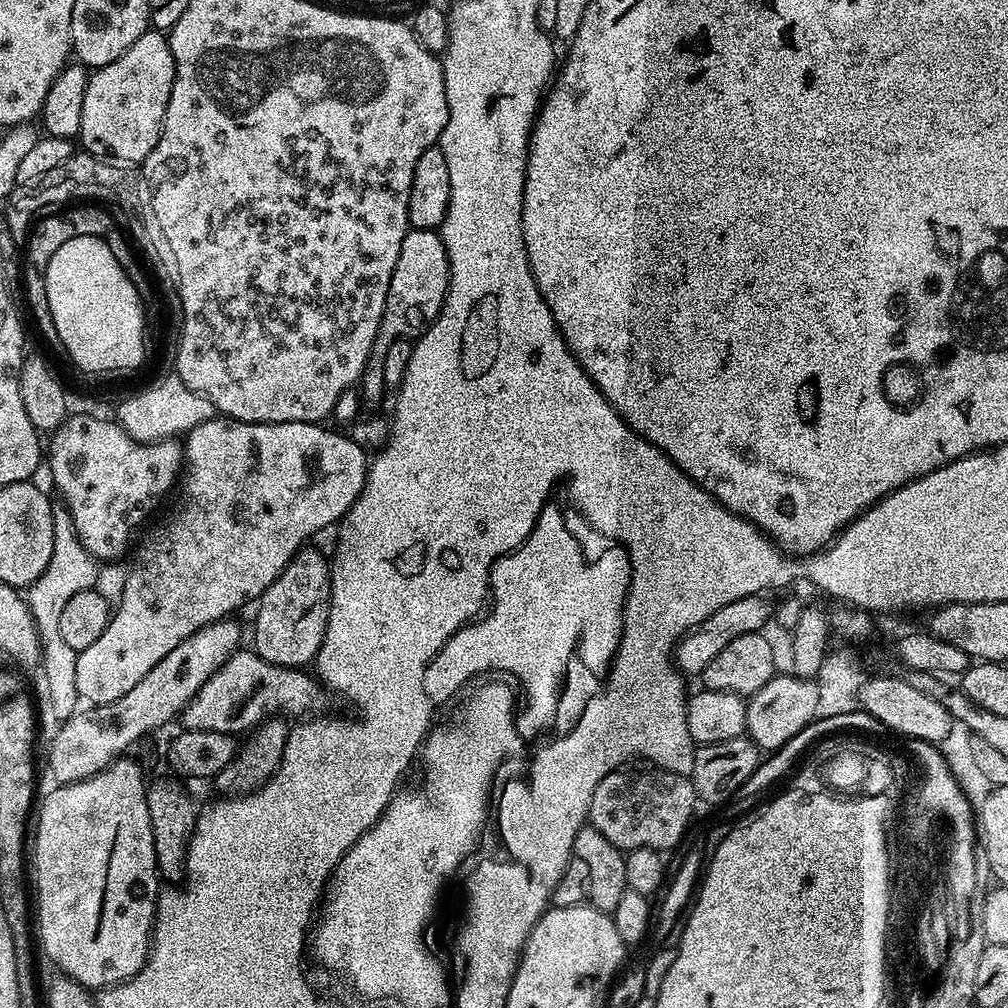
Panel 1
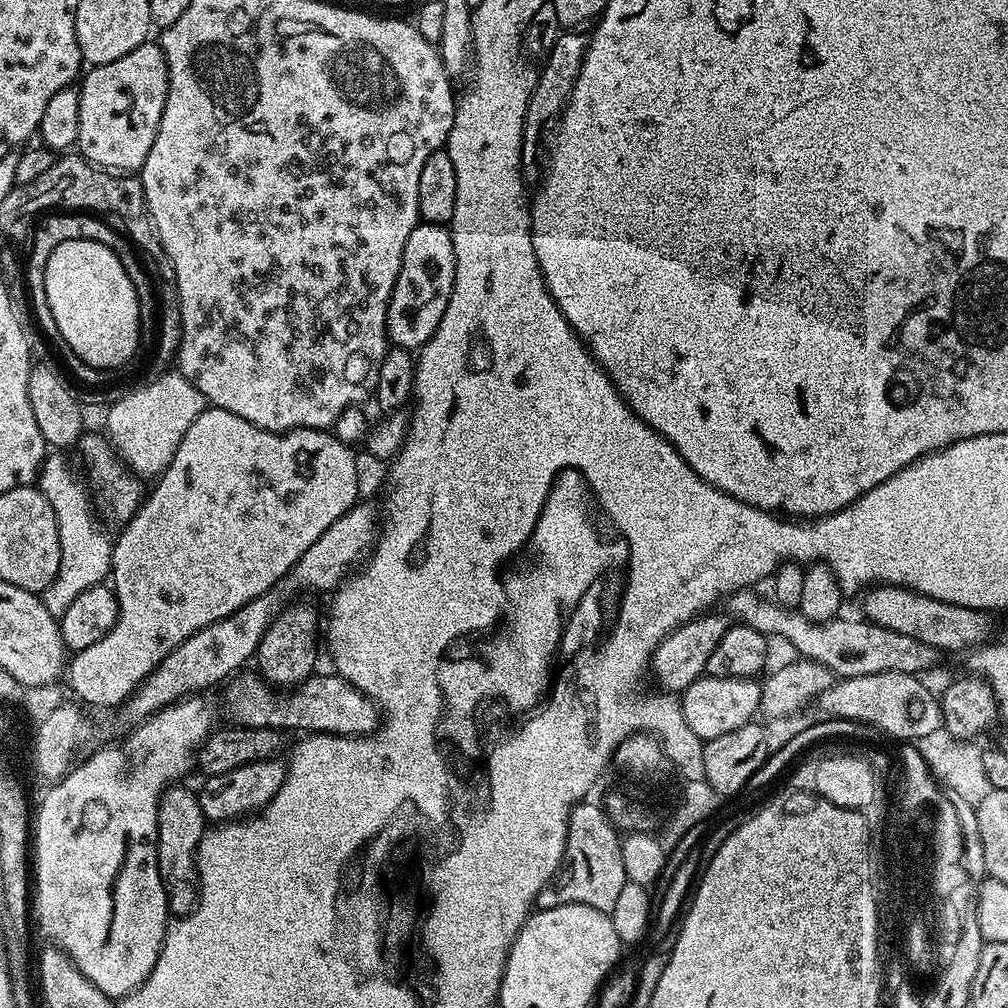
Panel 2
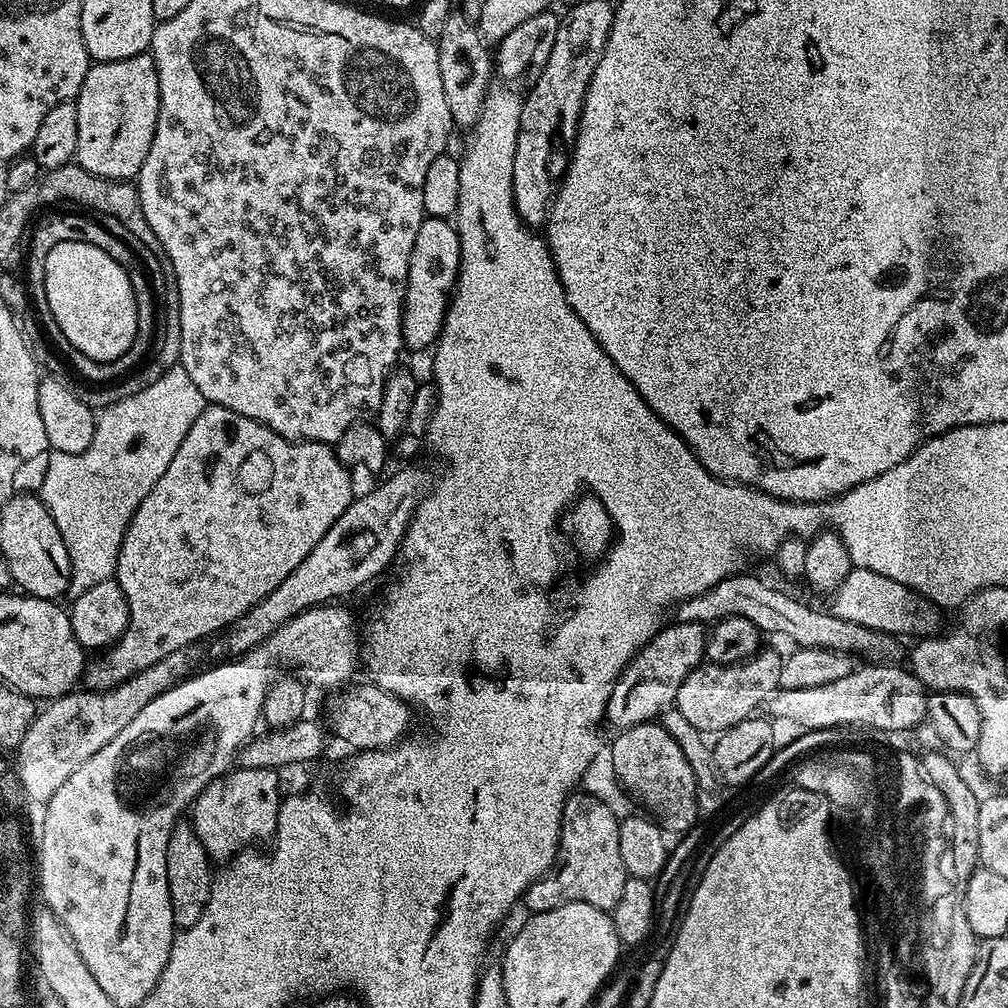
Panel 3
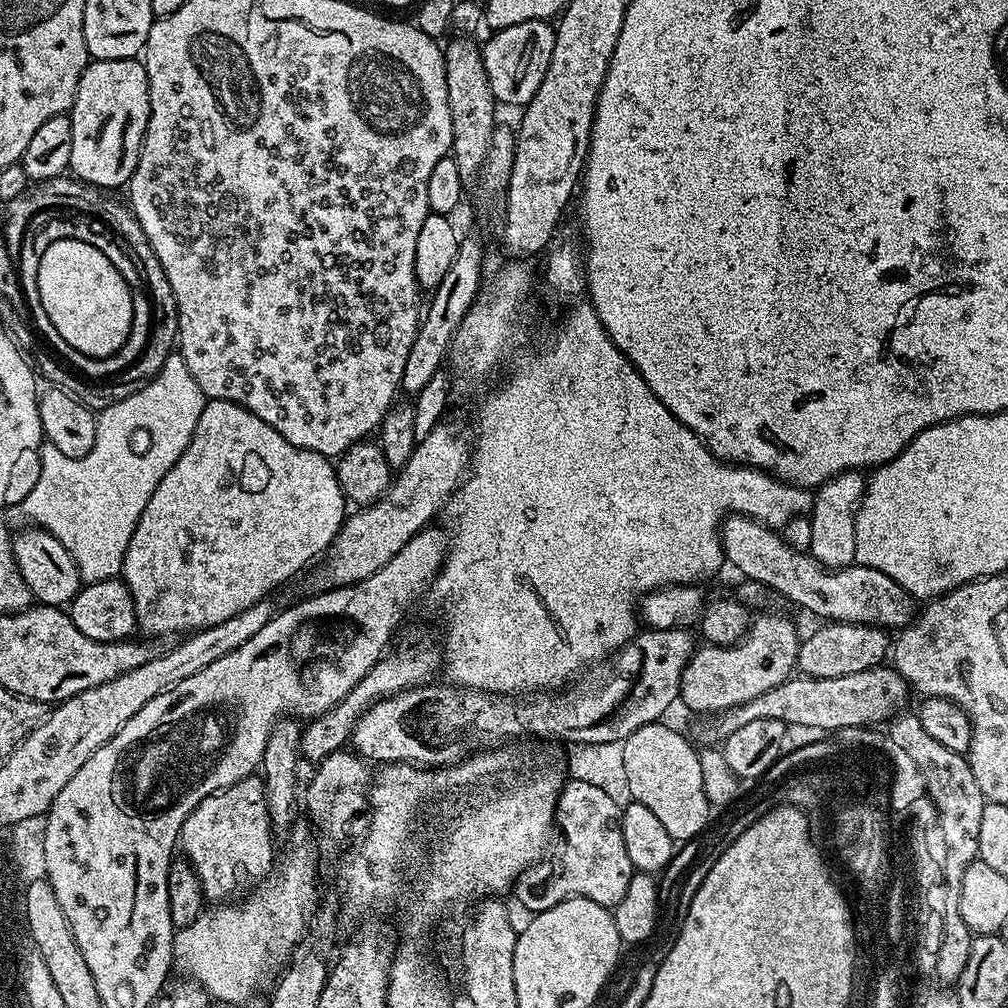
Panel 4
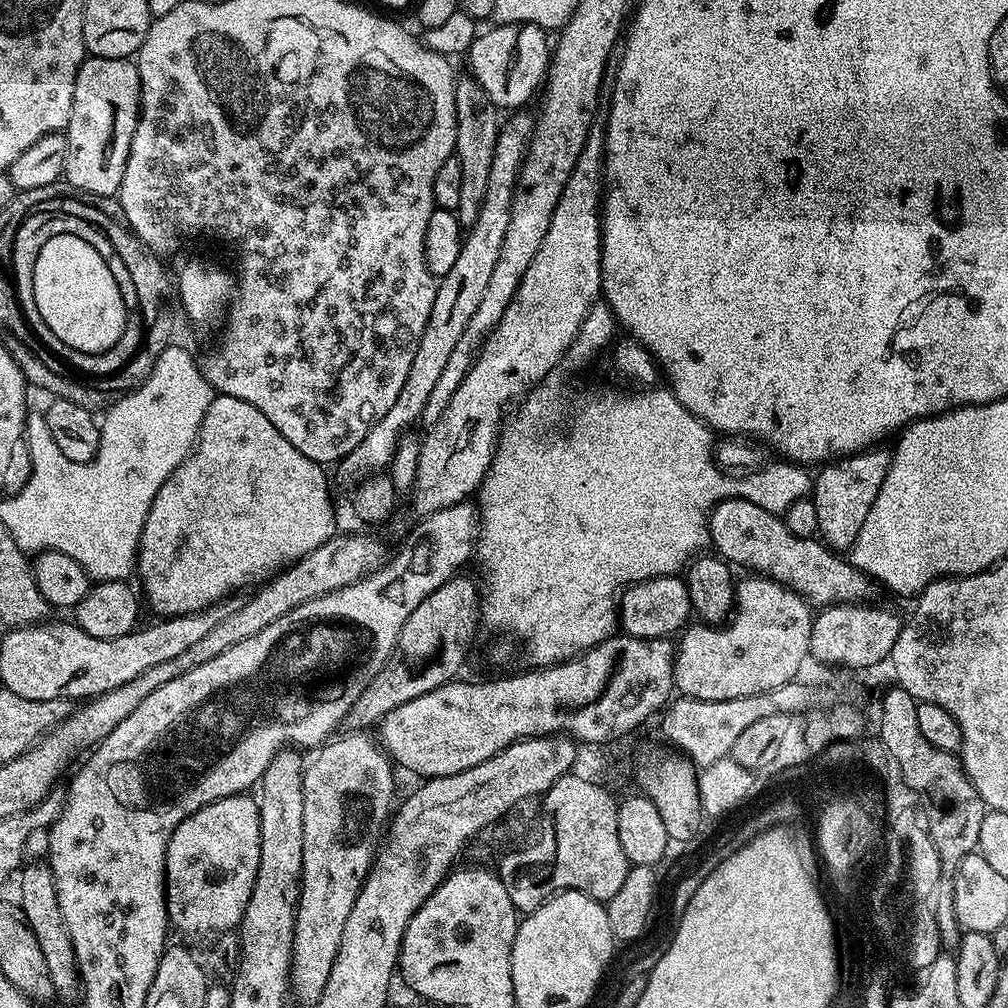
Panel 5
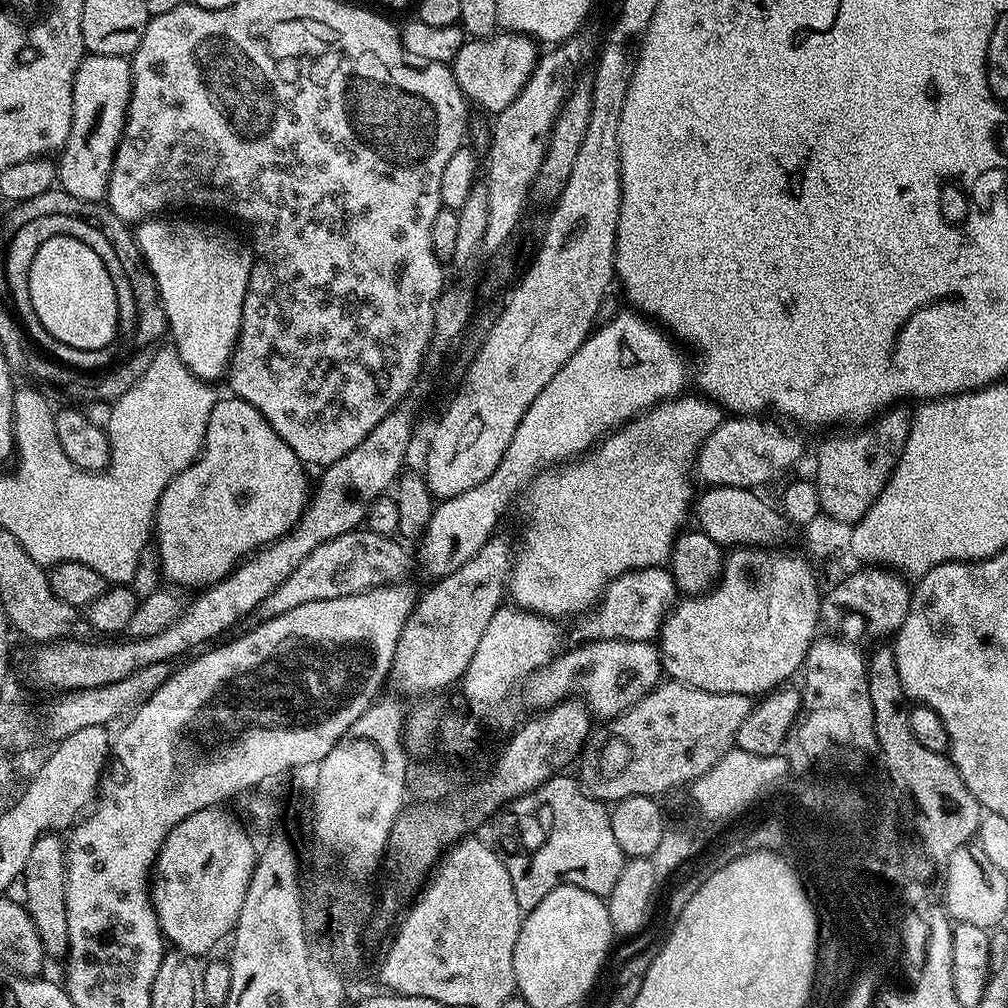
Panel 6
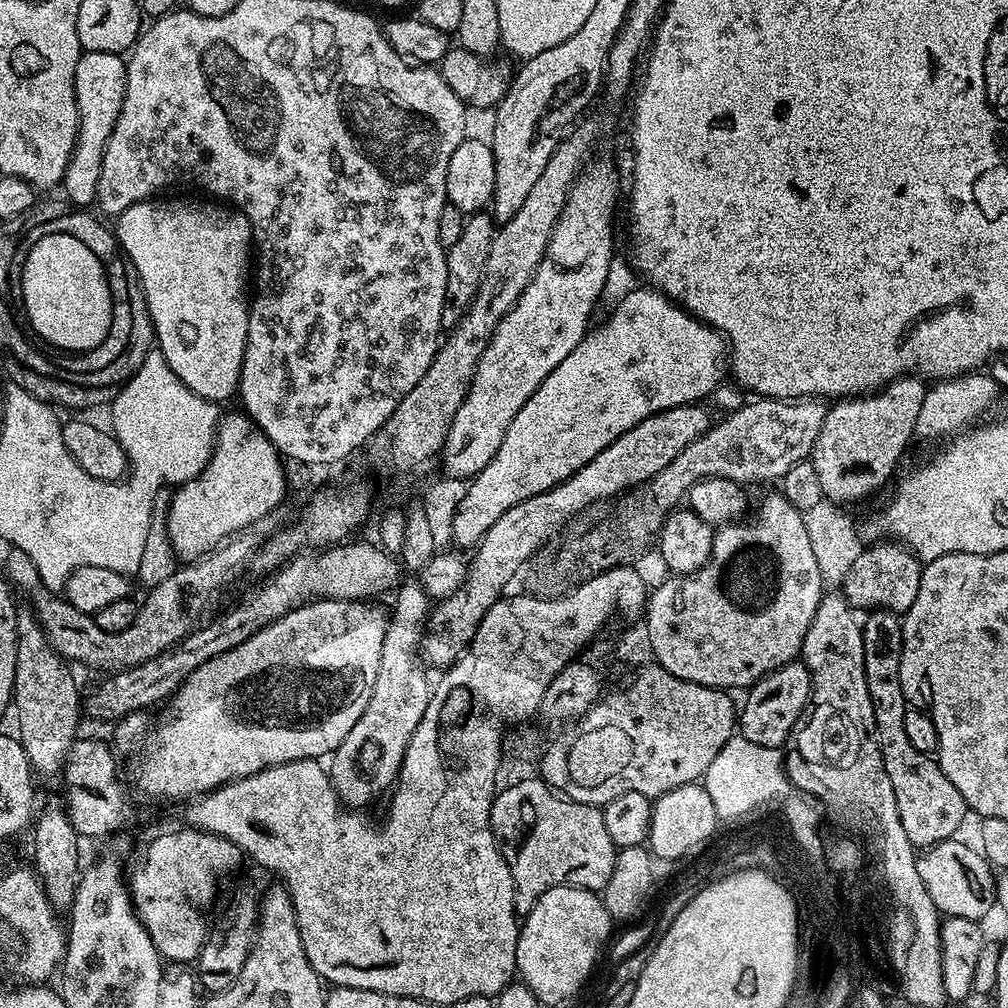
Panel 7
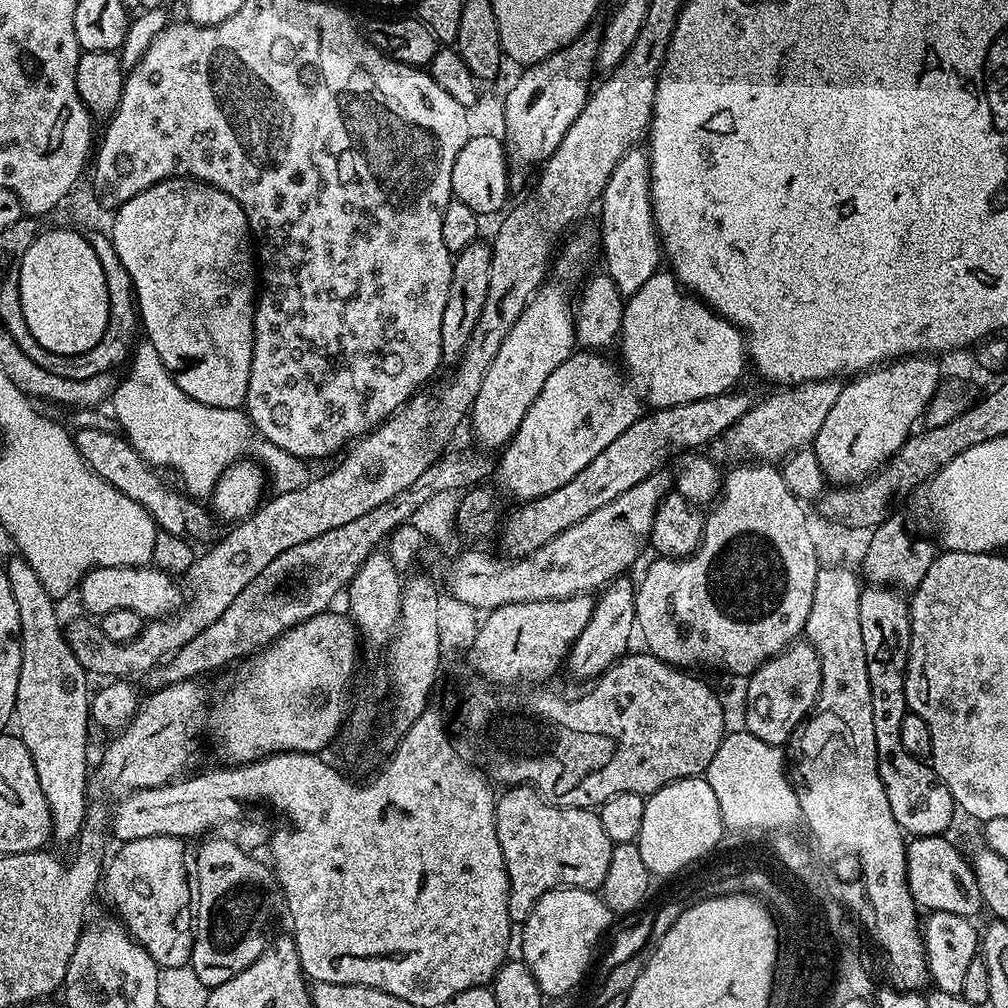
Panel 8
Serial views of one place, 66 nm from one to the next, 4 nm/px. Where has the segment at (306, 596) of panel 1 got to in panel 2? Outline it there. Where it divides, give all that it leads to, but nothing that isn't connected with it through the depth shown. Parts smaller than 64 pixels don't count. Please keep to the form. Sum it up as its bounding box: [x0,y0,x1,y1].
[254,602,317,690]

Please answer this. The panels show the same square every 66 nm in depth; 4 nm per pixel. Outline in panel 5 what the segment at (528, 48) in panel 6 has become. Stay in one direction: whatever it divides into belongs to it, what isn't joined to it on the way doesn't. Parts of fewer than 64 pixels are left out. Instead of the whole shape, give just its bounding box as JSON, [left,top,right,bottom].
[466,22,550,110]

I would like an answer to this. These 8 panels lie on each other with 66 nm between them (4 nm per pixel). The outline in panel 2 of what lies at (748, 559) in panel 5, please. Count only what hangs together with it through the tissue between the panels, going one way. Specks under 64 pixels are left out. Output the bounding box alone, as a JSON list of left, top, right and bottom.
[863,584,992,654]

